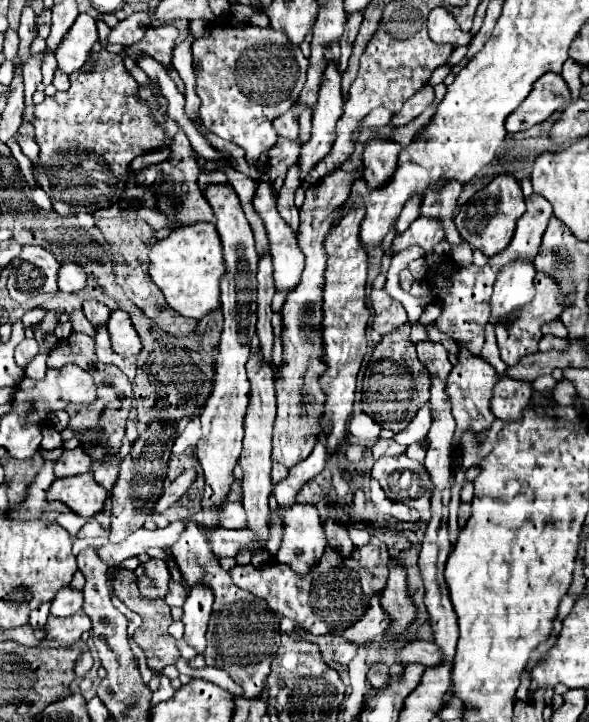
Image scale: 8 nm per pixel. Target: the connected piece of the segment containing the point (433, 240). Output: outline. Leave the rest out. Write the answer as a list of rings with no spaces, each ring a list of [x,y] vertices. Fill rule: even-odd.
[[[417,218],[403,234],[397,234],[393,240],[393,252],[401,252],[409,246],[421,246],[425,250],[425,258],[433,258],[435,246],[445,238],[443,226],[433,218]]]

